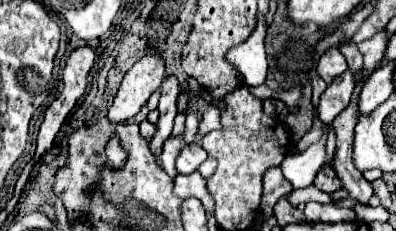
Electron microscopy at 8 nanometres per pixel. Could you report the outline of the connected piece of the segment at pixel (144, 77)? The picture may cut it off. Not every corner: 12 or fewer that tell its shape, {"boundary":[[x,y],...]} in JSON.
{"boundary":[[159,52],[145,54],[123,78],[107,114],[135,116],[165,78]]}

